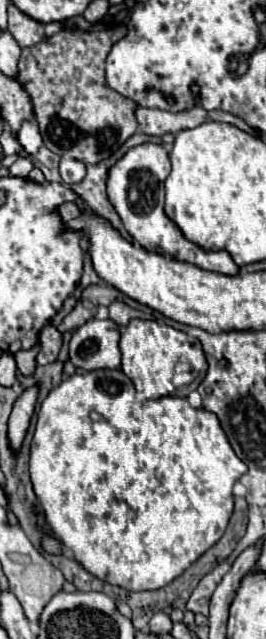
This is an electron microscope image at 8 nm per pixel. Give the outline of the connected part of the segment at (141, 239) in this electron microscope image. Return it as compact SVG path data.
M141 144L131 148L111 170L107 180L107 194L109 202L117 210L125 230L131 234L131 238L145 250L163 254L181 262L195 264L203 270L219 272L225 276L235 276L239 272L239 266L233 262L233 258L227 252L207 252L199 248L197 244L189 242L181 230L175 226L173 220L167 218L163 212L163 200L165 200L165 188L163 182L171 172L167 150L161 144Z

